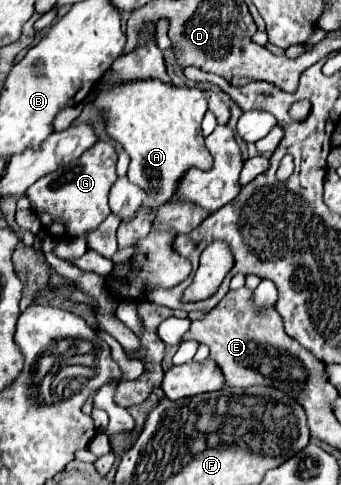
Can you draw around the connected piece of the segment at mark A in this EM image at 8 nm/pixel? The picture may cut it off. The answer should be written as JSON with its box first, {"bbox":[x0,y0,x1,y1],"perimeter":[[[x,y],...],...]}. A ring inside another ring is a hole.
{"bbox":[93,81,213,207],"perimeter":[[[133,81],[113,87],[103,85],[93,103],[107,117],[109,137],[119,141],[131,157],[129,181],[149,195],[153,207],[173,201],[177,185],[189,169],[209,171],[213,167],[201,133],[201,119],[207,111],[207,99],[201,89],[185,89],[161,81]]]}

